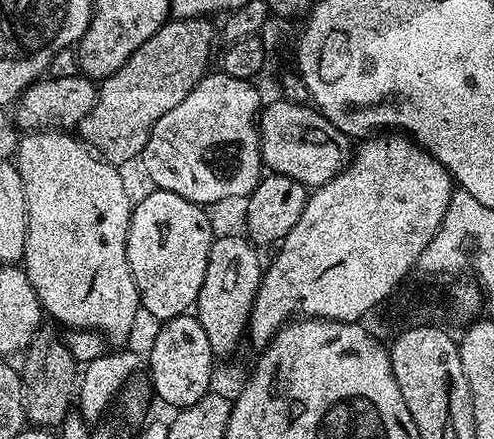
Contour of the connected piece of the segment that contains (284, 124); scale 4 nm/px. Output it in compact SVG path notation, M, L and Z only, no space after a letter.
M276 99L262 106L257 118L259 150L264 166L272 173L284 173L297 183L318 187L329 183L346 167L353 156L353 141L342 133L318 109L310 104L298 105L284 99Z

